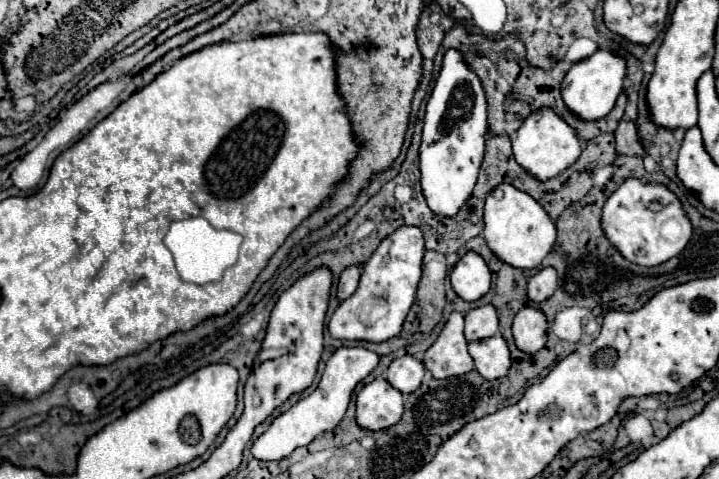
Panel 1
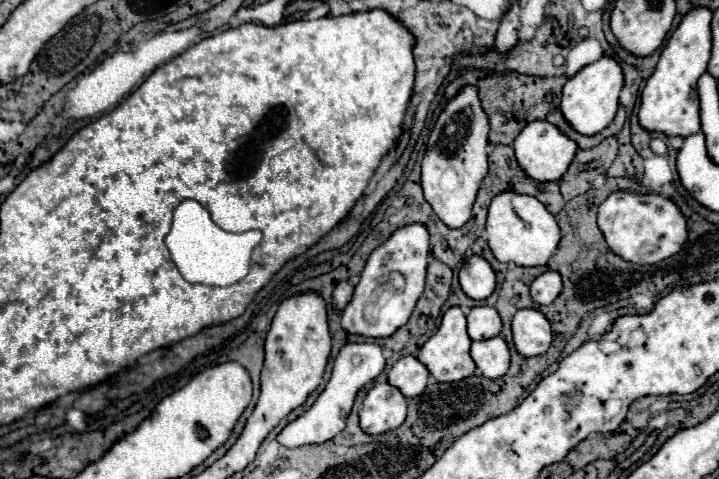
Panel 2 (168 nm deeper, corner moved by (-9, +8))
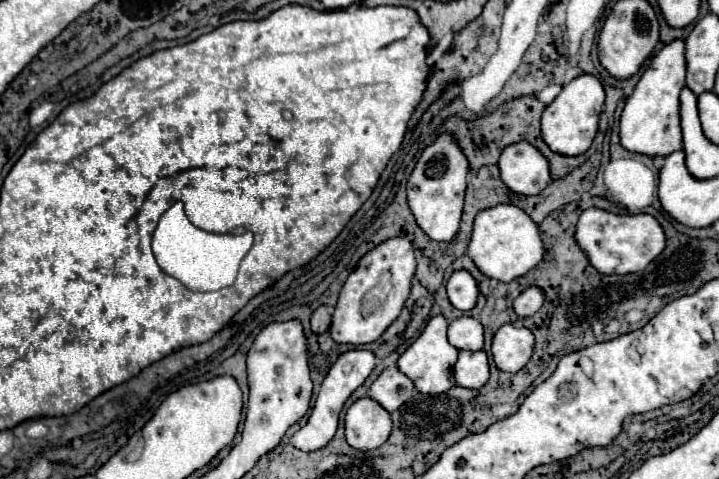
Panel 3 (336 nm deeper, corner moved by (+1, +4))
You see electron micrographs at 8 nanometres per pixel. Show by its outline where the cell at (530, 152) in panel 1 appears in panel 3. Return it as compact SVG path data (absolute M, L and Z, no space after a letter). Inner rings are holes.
M526 140L506 146L498 166L506 186L524 196L540 194L552 180L548 158Z

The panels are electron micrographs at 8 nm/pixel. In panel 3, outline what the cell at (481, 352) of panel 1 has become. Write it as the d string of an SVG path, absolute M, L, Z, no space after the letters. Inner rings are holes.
M460 352L458 362L454 364L454 378L458 386L470 390L482 388L490 378L490 364L486 352Z

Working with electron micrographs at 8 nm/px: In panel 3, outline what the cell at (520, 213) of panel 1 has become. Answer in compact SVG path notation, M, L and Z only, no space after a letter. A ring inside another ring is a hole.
M498 204L498 206L486 208L478 212L478 216L474 218L468 256L474 260L478 270L488 278L494 278L500 282L512 282L514 278L520 278L530 268L534 268L544 256L538 224L522 208L512 204Z

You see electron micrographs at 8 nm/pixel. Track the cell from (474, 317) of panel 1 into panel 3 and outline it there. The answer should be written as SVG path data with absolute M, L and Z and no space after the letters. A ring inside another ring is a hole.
M460 316L448 328L448 340L458 350L482 350L484 346L484 328L480 320L472 316Z

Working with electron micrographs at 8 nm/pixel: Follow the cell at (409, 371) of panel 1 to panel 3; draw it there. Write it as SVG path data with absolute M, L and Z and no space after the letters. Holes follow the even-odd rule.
M398 366L386 368L370 386L370 398L374 398L388 412L410 400L414 392L414 382L398 370Z

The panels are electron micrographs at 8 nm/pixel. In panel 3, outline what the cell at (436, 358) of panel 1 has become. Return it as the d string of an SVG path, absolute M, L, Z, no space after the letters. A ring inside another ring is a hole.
M438 314L434 318L430 318L430 322L426 324L424 332L416 338L416 342L412 346L408 346L408 350L398 358L398 368L414 382L414 386L424 392L424 394L440 394L446 392L454 386L454 362L458 358L458 350L448 342L448 320Z

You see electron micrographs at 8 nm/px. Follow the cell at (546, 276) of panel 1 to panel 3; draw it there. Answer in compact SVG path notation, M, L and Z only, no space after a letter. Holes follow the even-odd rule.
M528 286L516 300L514 300L514 312L522 318L536 314L544 304L544 292L538 286Z

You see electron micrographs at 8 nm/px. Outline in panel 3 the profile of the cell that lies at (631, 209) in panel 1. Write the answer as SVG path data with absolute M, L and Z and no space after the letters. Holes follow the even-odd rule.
M588 208L580 214L576 240L586 250L590 264L602 274L640 272L666 248L664 228L652 214L612 214L602 208Z

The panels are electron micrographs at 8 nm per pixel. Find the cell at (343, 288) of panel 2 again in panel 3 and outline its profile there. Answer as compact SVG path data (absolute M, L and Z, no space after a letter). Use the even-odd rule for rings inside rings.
M318 306L312 314L312 330L314 332L326 332L330 328L330 320L332 320L332 310L328 306Z

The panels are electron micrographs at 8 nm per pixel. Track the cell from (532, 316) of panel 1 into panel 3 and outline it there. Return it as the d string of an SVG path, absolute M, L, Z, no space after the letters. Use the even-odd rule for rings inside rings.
M508 322L498 328L492 342L492 356L502 372L518 372L532 356L534 334L522 326Z

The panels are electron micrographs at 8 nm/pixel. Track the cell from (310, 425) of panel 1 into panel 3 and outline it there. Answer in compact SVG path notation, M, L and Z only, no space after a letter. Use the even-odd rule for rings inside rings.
M348 350L344 354L338 356L338 360L330 366L322 386L320 386L320 394L314 402L312 414L308 416L308 422L290 438L290 444L302 452L312 452L312 450L320 450L324 448L332 436L336 434L336 426L338 426L338 414L346 402L346 398L364 384L364 380L370 376L370 372L374 370L374 354L368 350Z

